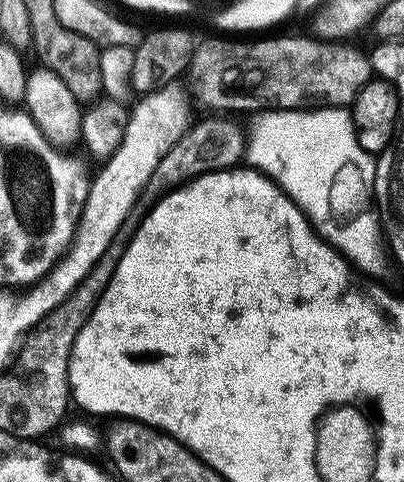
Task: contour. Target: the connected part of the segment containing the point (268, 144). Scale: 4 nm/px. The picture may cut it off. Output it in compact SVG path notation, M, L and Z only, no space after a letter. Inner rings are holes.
M324 106L322 108L312 108L309 110L276 110L274 108L258 115L259 123L252 129L247 142L246 161L250 163L259 173L267 175L271 181L277 183L292 200L299 205L299 211L310 220L312 226L319 235L327 241L330 246L334 246L352 266L363 272L371 272L375 266L375 261L379 258L379 246L381 250L381 227L379 225L379 215L373 205L373 191L375 188L375 158L361 144L355 135L355 122L351 118L350 109L342 106Z

